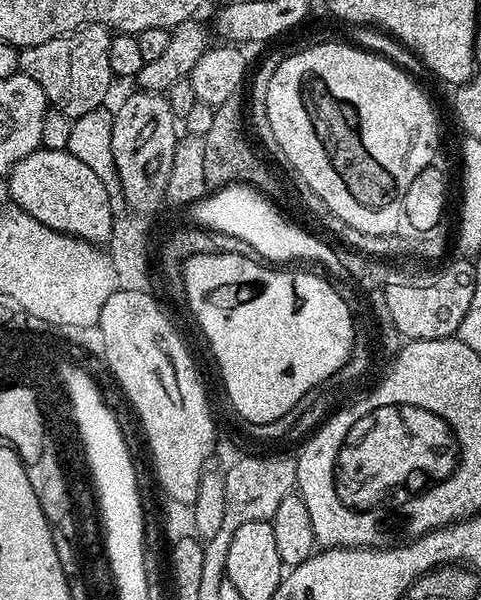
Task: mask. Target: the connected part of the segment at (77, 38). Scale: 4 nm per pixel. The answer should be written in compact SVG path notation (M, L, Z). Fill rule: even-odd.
M80 25L75 31L47 39L47 43L20 50L20 72L31 75L48 95L52 108L70 119L102 108L105 96L115 84L109 58L110 30L104 25Z

